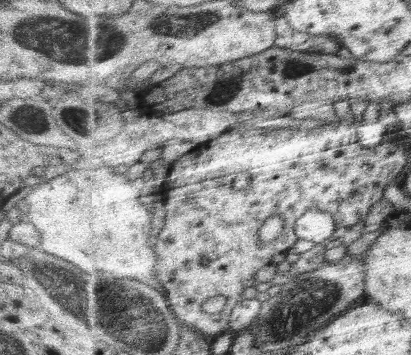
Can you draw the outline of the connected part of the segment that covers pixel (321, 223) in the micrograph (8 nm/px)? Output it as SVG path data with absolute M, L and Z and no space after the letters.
M309 210L296 223L297 238L316 243L328 242L337 229L339 226L335 216L323 210Z

